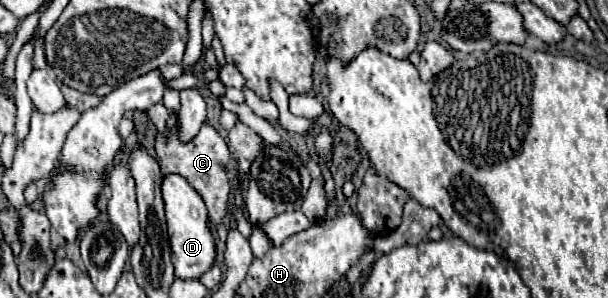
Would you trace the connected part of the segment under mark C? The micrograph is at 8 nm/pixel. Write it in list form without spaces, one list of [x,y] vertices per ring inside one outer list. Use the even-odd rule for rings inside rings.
[[[155,103],[151,109],[145,111],[145,115],[157,127],[155,157],[159,161],[161,169],[165,173],[183,175],[189,181],[189,185],[203,197],[203,201],[207,205],[207,211],[209,211],[209,223],[215,225],[215,227],[221,225],[225,221],[227,213],[229,213],[229,207],[231,207],[231,183],[229,183],[227,171],[225,171],[225,165],[231,159],[231,153],[229,153],[229,147],[225,143],[225,137],[209,121],[205,121],[201,125],[201,131],[193,137],[193,141],[181,143],[179,141],[179,125],[175,125],[175,129],[173,129],[169,139],[165,135],[165,125],[167,125],[167,119],[169,119],[171,111],[163,103]]]

